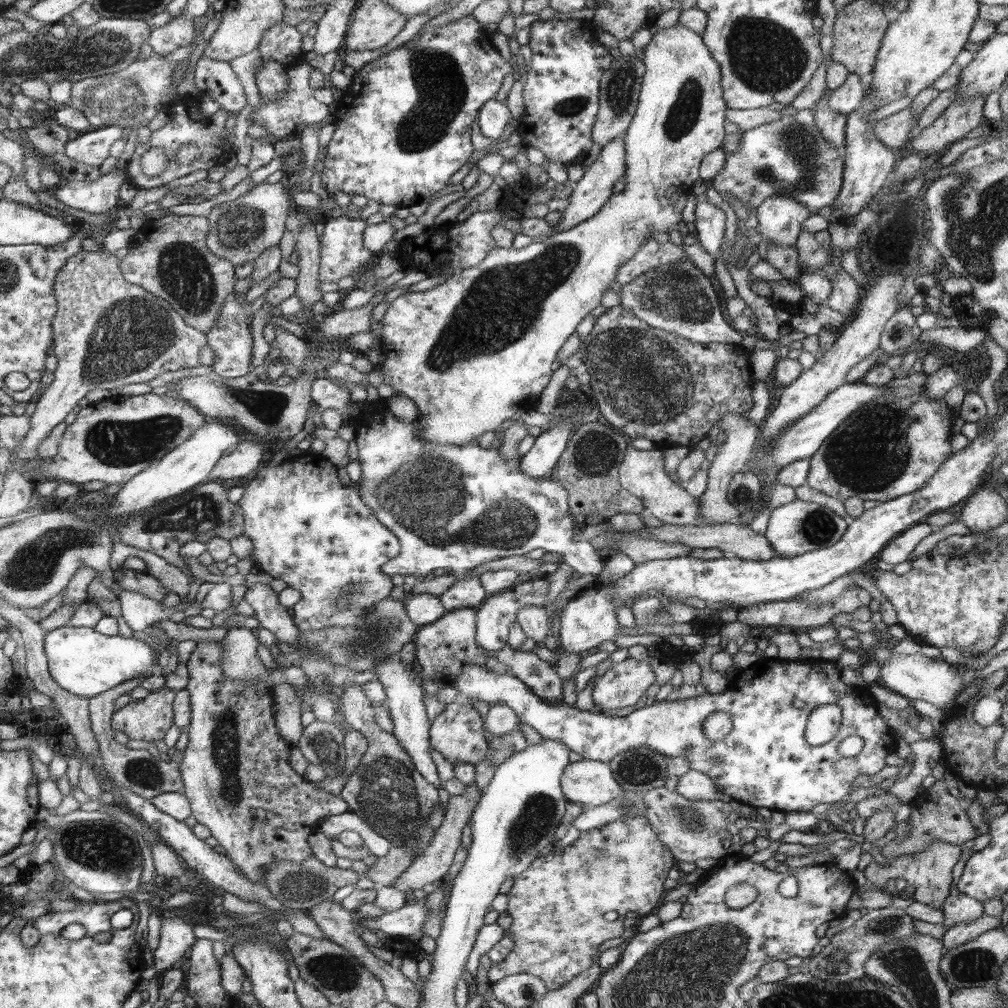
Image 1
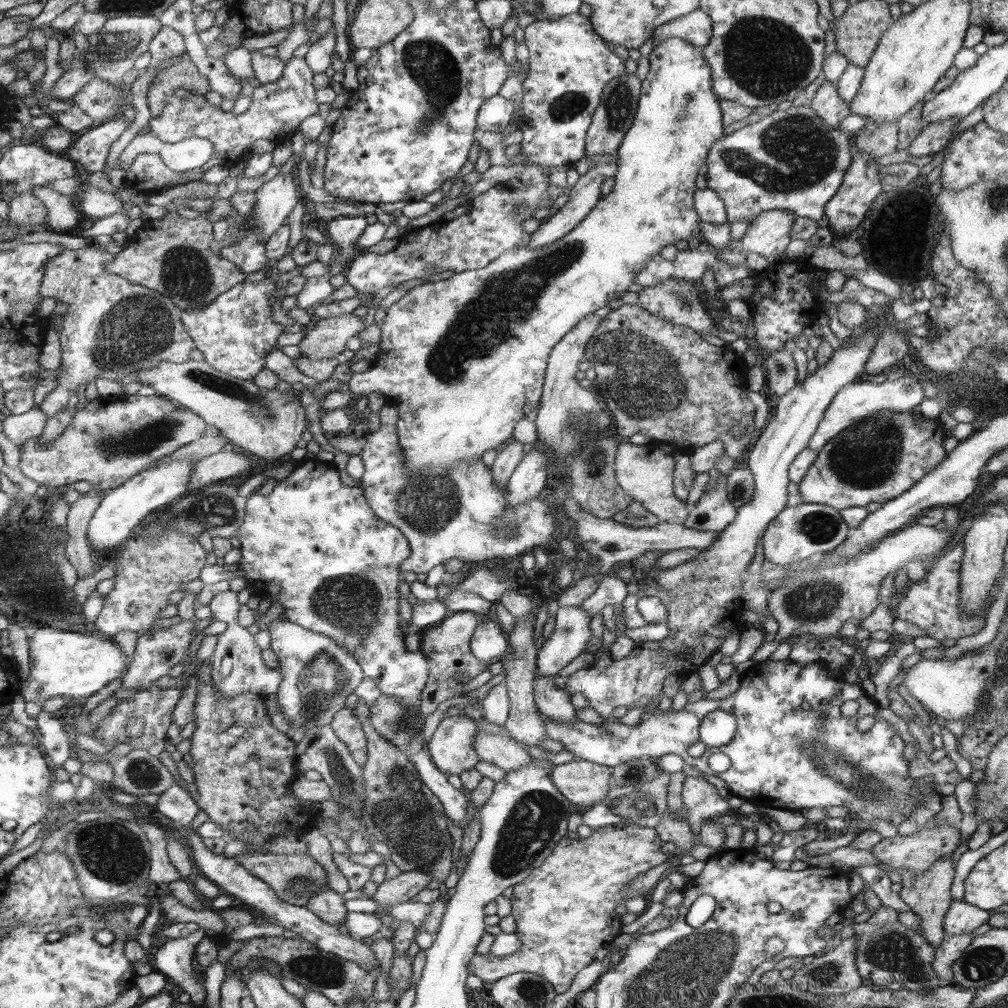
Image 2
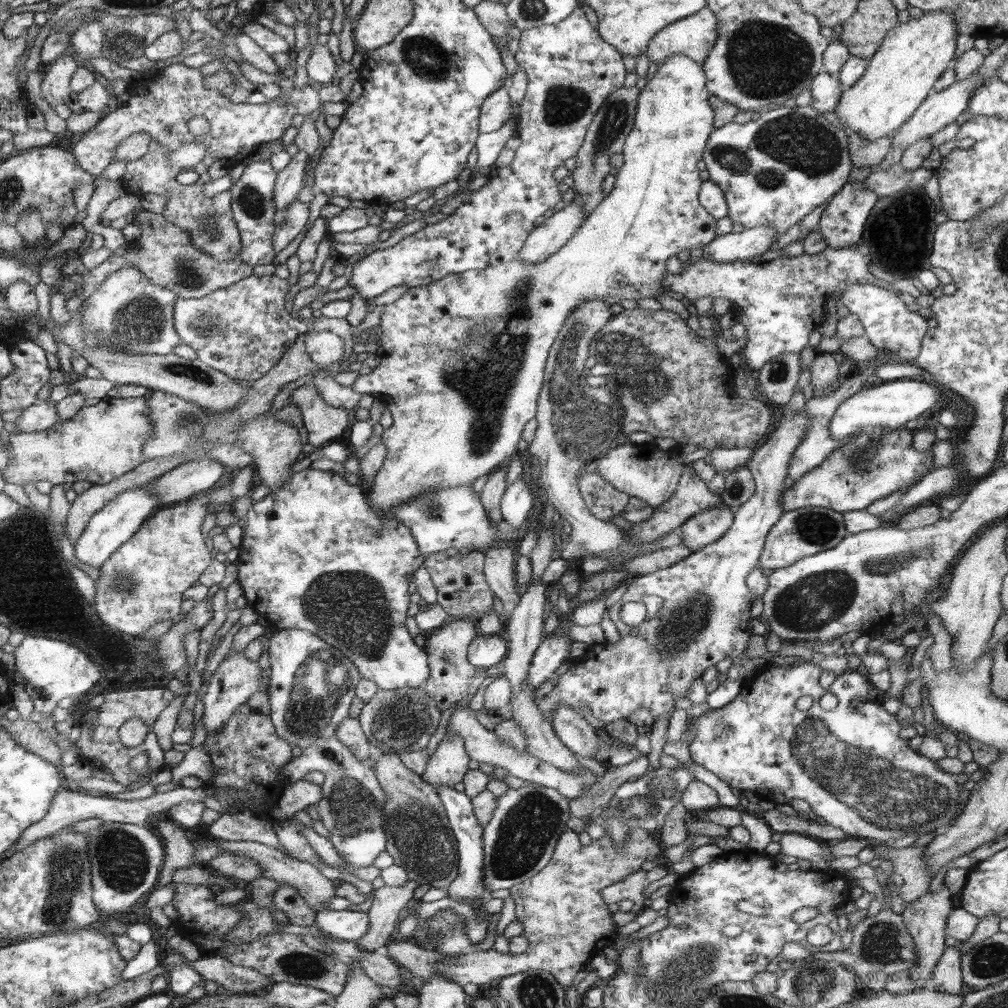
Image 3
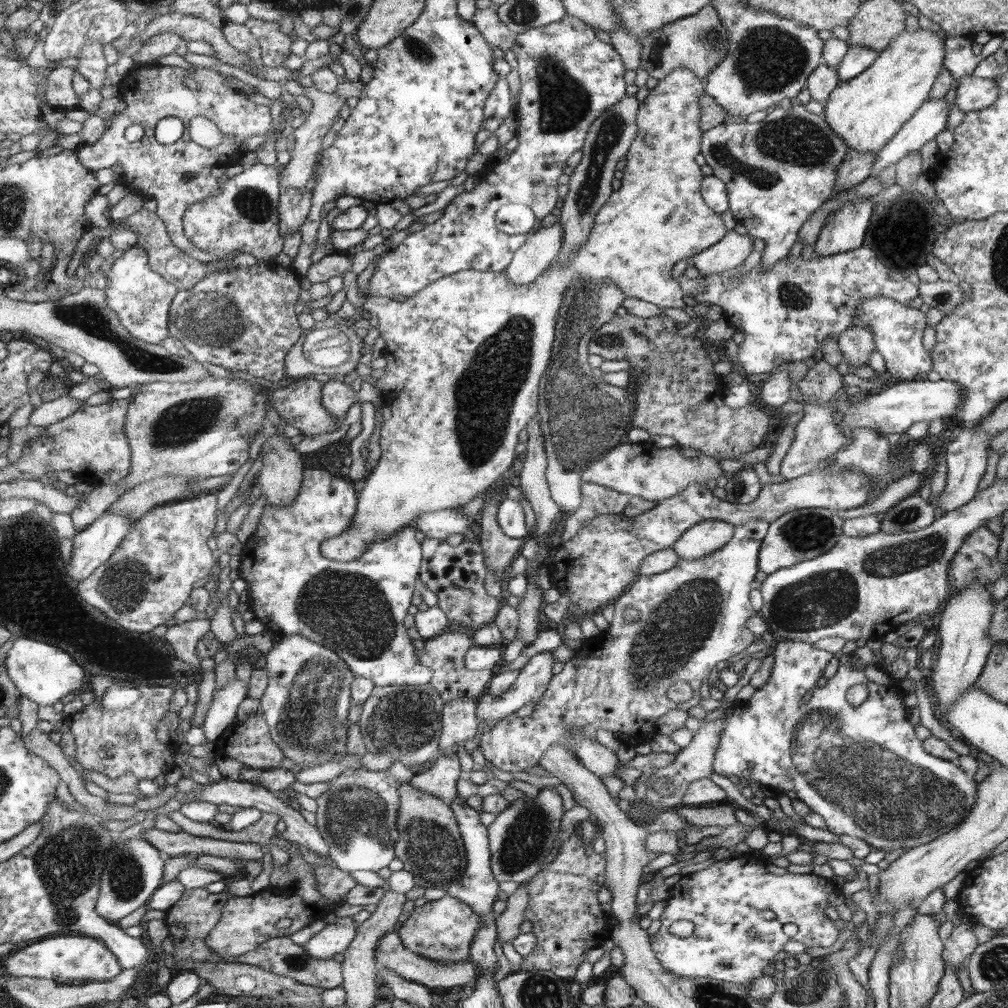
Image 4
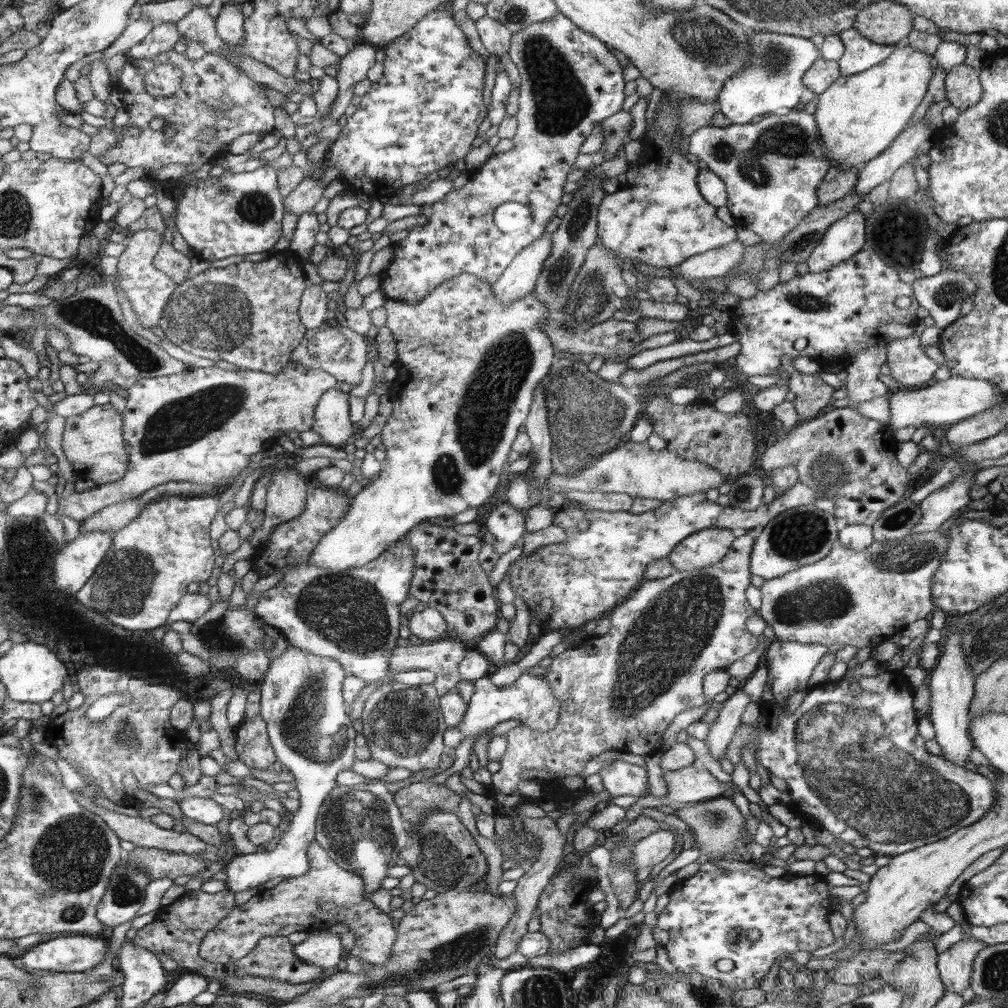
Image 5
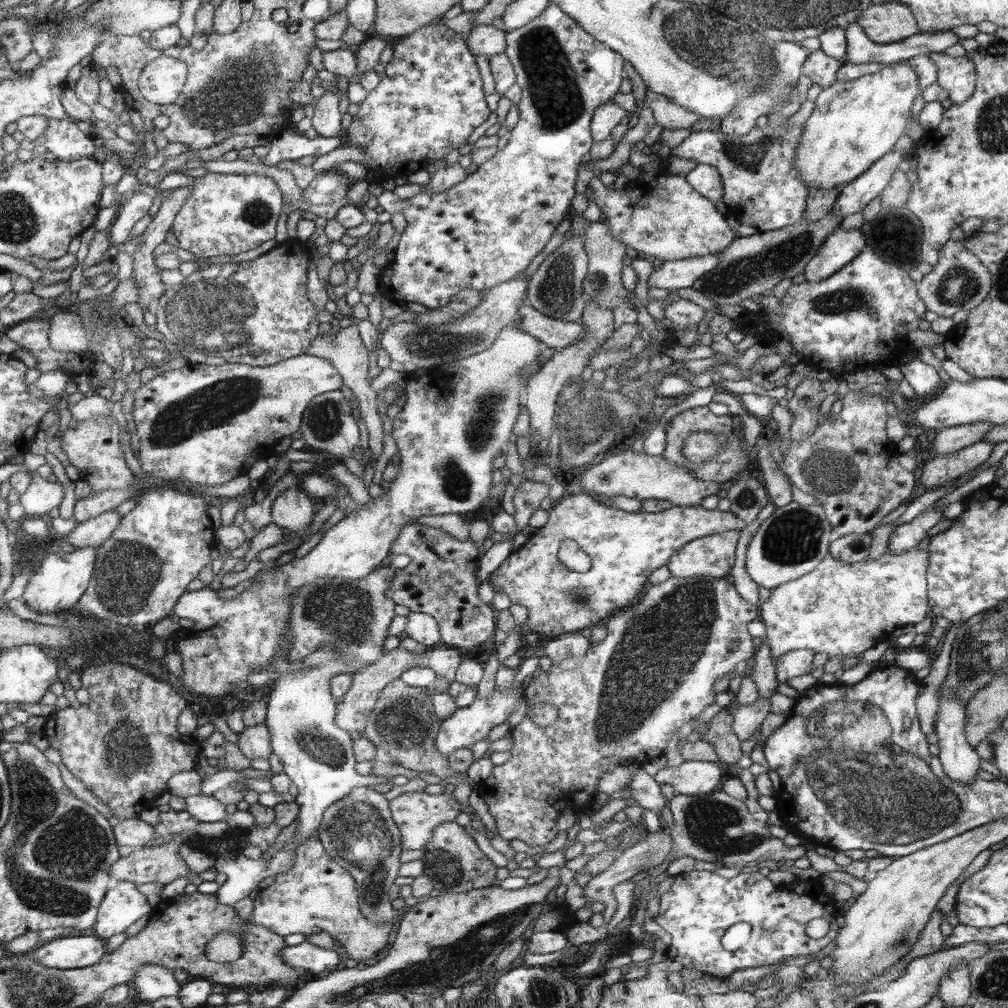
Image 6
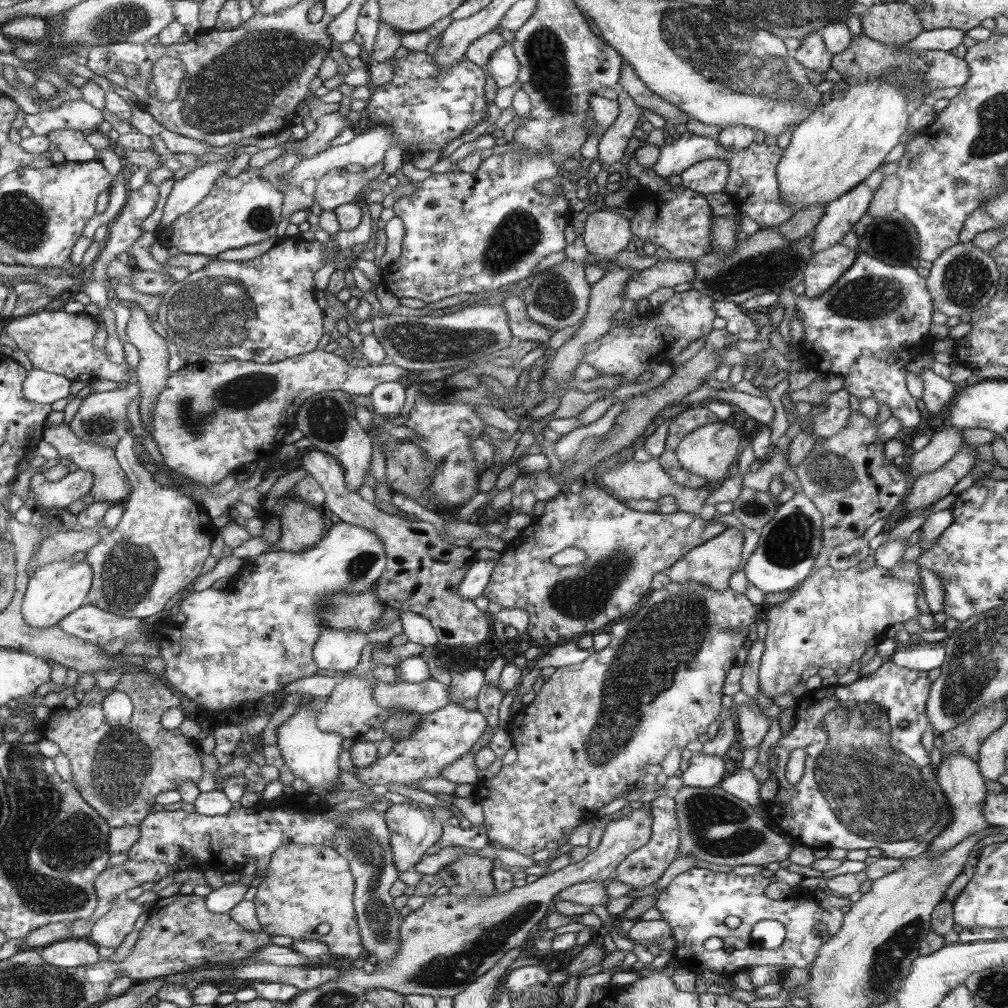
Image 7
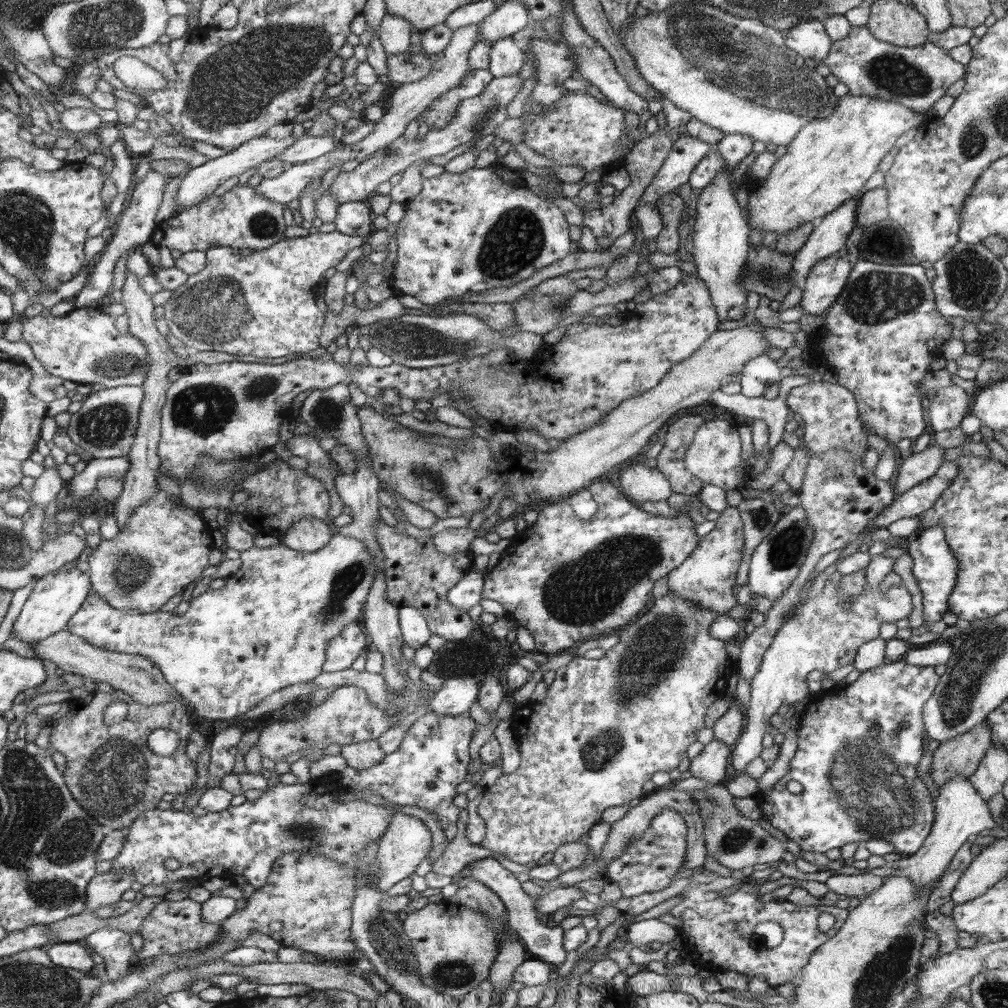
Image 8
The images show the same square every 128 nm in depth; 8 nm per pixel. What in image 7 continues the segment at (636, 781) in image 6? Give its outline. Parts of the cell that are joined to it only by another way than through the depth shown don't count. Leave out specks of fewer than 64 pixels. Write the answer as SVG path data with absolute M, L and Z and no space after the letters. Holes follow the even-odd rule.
M660 795L648 804L651 808L652 826L650 840L629 854L615 870L614 879L630 884L632 890L640 890L650 884L656 884L661 879L661 876L668 871L668 868L677 858L677 852L681 846L681 832L679 828L679 816L676 812L675 799L668 795Z

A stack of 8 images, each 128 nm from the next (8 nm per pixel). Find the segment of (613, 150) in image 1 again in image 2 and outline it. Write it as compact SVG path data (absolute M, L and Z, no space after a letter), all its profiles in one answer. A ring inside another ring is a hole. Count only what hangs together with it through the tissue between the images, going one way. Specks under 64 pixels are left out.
M598 163L584 173L577 183L570 187L569 199L566 204L530 234L527 247L542 248L575 230L603 198L600 194L600 185L603 180L614 176L616 171L618 171L617 164Z

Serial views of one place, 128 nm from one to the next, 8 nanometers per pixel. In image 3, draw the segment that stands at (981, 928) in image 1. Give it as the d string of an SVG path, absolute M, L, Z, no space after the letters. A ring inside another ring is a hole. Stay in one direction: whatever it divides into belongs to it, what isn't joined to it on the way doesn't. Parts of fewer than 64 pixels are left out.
M948 947L932 972L932 980L926 988L946 992L948 995L964 995L967 987L962 978L961 956L960 948Z

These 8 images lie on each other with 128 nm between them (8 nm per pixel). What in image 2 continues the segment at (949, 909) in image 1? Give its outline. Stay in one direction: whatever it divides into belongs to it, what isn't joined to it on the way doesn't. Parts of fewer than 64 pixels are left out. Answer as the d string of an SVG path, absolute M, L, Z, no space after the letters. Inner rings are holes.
M954 899L944 920L944 928L948 935L968 934L982 924L989 922L992 912L982 910L973 904Z

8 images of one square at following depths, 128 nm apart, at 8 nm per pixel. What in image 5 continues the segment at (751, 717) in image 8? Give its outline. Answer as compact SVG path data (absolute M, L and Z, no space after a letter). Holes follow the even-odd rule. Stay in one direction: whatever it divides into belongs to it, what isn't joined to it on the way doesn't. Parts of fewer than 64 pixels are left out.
M939 529L916 535L908 534L904 539L896 541L874 542L864 551L852 551L837 542L823 560L788 572L788 575L780 579L764 582L759 588L763 603L757 614L776 633L777 641L820 644L828 648L835 644L855 646L858 650L876 648L906 624L922 618L929 620L934 612L936 606L934 596L931 596L932 578L940 570L944 552L948 550L948 531L940 534Z

